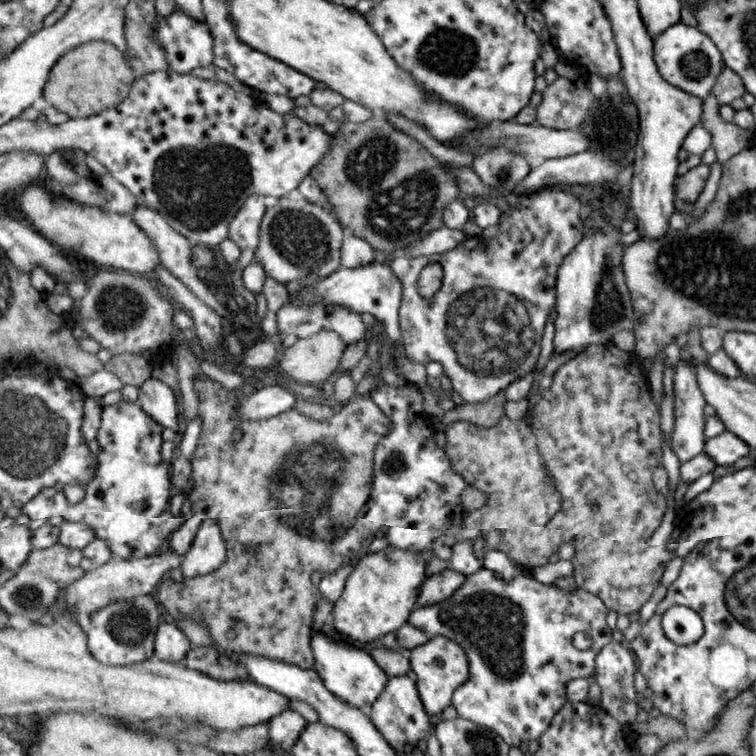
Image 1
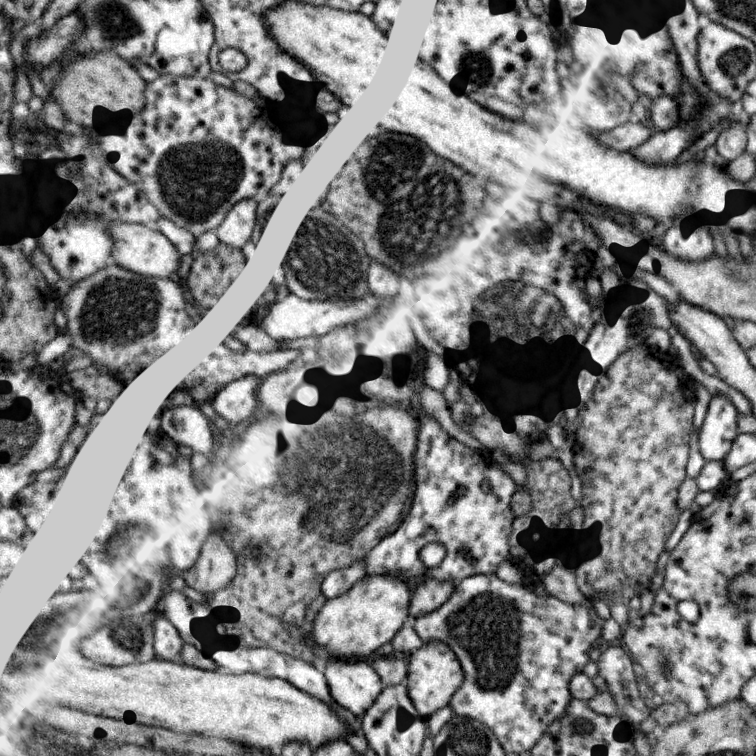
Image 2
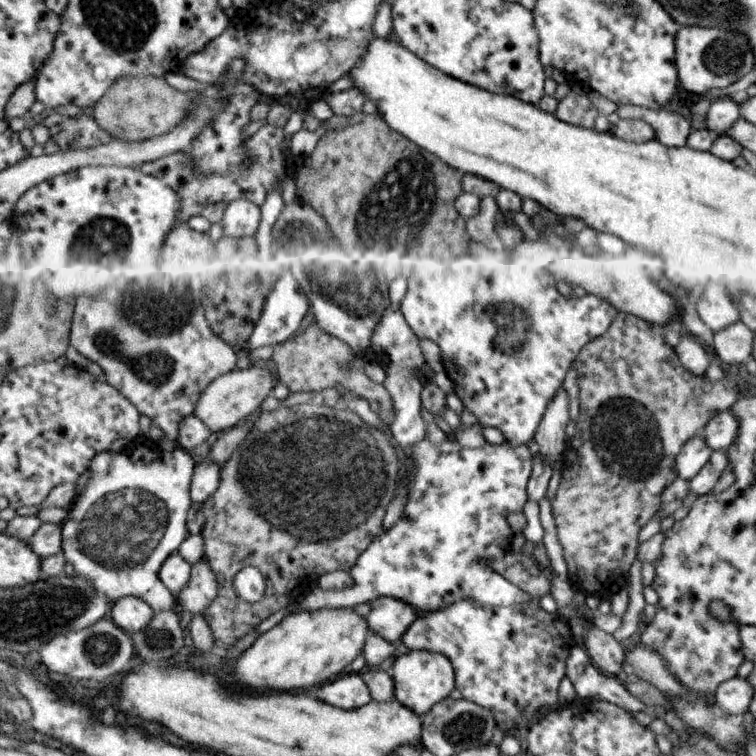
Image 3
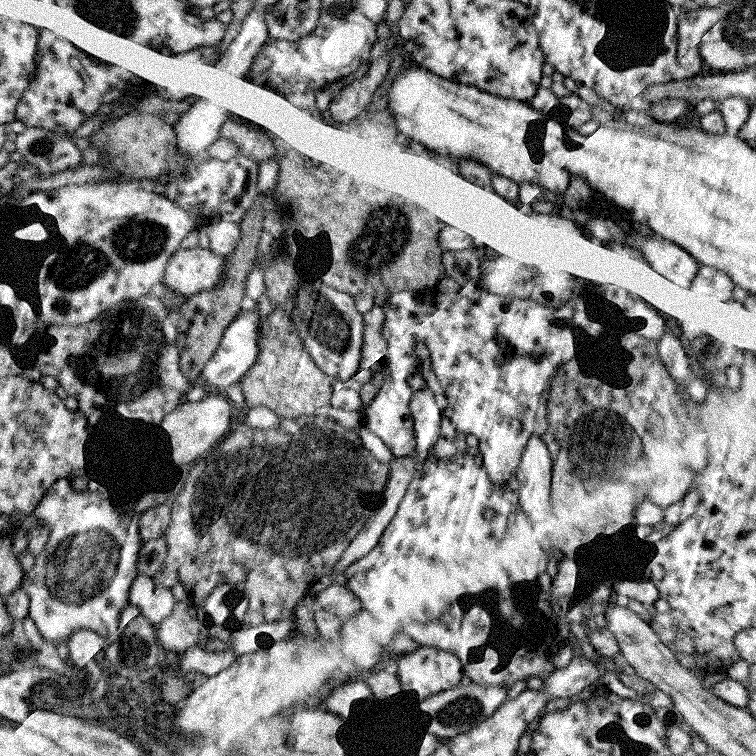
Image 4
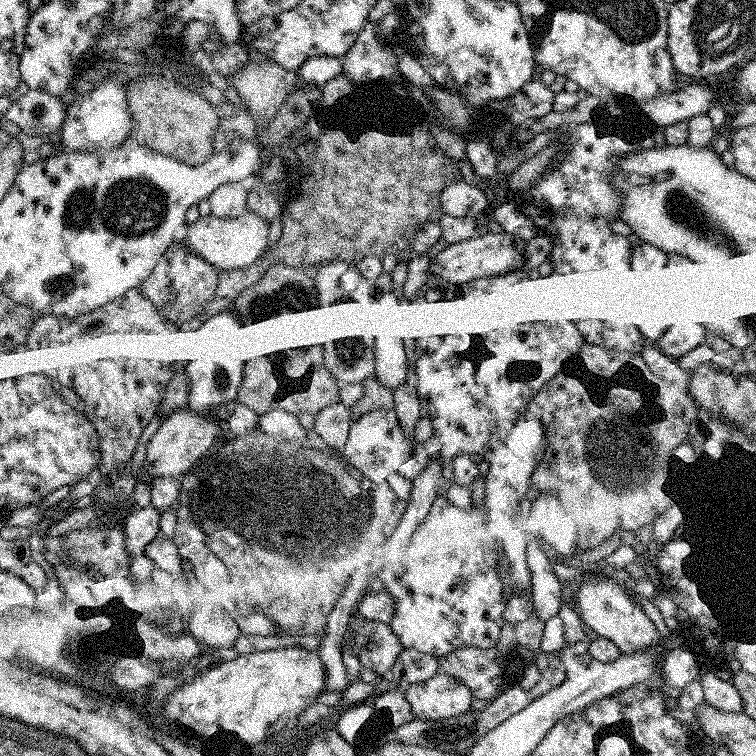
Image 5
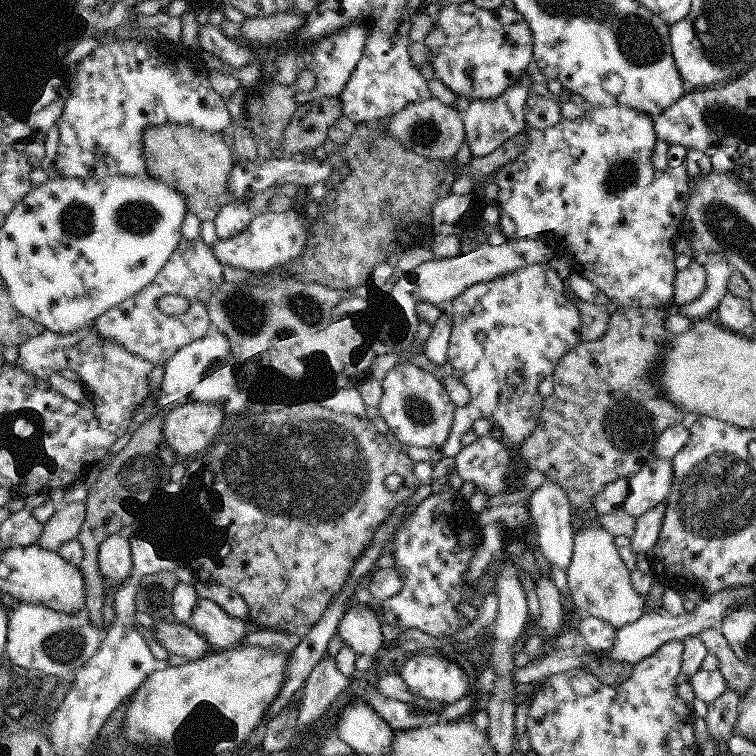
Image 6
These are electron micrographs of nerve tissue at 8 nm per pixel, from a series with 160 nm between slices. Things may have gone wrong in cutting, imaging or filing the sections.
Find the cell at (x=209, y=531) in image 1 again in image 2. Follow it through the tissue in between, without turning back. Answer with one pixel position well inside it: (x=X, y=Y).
(x=217, y=569)

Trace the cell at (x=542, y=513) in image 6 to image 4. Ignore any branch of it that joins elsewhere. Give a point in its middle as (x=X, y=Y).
(x=534, y=499)

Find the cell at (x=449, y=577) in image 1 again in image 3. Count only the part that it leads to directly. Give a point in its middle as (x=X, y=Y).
(x=391, y=619)

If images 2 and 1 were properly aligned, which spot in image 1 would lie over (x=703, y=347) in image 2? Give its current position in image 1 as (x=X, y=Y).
(x=663, y=345)

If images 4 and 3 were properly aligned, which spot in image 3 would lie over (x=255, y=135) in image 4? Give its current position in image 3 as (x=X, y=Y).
(x=270, y=107)

